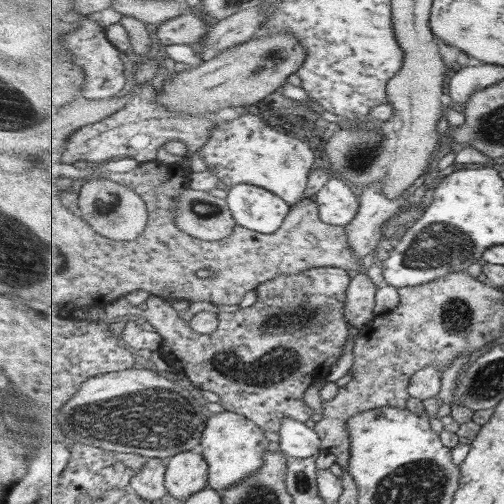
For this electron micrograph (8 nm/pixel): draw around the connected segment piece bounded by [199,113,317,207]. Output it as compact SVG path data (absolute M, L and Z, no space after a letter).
M243 113L241 116L215 126L209 143L199 150L199 156L221 182L232 187L252 184L281 195L292 207L305 199L315 166L315 152L307 141L298 140L275 130L275 127L258 116Z

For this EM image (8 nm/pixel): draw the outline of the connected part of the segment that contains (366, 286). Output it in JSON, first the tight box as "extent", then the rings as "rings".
{"extent":[343,272,379,328],"rings":[[[360,272],[352,278],[343,313],[347,315],[353,327],[361,328],[375,318],[373,308],[375,308],[377,290],[379,286],[365,272]]]}

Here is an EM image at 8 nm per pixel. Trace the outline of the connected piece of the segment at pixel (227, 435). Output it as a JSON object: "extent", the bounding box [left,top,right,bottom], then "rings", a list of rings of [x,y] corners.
{"extent":[201,411,271,492],"rings":[[[231,411],[209,416],[207,428],[201,436],[202,454],[208,463],[208,484],[219,492],[257,475],[264,467],[264,456],[271,446],[263,429],[242,414]]]}

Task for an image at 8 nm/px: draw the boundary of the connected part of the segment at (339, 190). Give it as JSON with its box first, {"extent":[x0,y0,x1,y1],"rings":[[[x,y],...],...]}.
{"extent":[316,179,360,227],"rings":[[[331,179],[316,194],[319,215],[327,224],[346,227],[360,212],[360,198],[345,180]]]}

